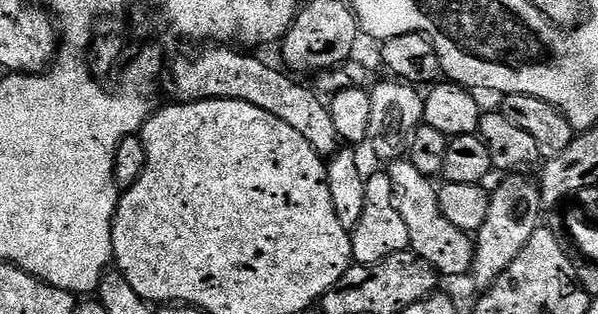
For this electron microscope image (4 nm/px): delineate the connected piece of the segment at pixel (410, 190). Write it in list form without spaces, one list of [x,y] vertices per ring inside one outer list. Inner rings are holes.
[[[410,159],[390,162],[389,172],[393,183],[395,206],[397,211],[401,211],[401,219],[405,219],[405,227],[409,227],[410,252],[425,259],[425,263],[429,263],[444,278],[466,278],[471,272],[471,264],[475,261],[475,242],[472,234],[453,227],[453,223],[449,223],[445,215],[441,215],[436,182],[421,175],[421,171],[413,167]]]

